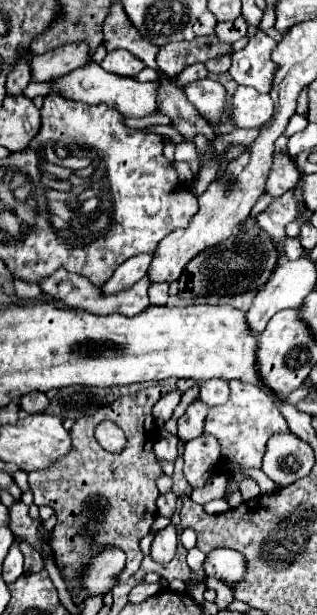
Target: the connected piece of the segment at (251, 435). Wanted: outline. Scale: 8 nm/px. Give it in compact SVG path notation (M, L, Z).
M232 380L230 398L220 406L210 408L210 412L206 416L204 432L212 434L220 442L220 450L222 450L220 462L218 462L218 472L228 478L224 500L228 500L230 492L240 490L240 486L238 486L240 480L248 478L242 470L236 470L234 464L238 464L240 468L260 468L262 458L266 454L266 442L270 440L270 436L280 434L280 432L284 432L284 434L290 432L284 416L276 408L262 408L266 404L268 404L268 400L262 398L262 390L258 390L258 386L244 384L242 380Z

